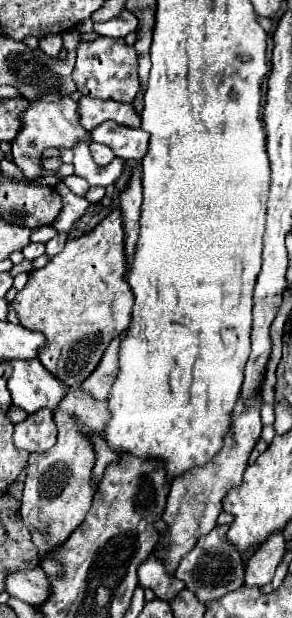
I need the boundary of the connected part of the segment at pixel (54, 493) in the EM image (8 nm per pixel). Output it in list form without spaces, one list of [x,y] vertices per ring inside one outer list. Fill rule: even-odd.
[[[72,388],[72,392],[68,392],[68,396],[64,396],[64,400],[60,402],[60,408],[56,408],[56,412],[54,412],[54,422],[58,426],[58,442],[50,450],[30,454],[30,458],[28,458],[20,514],[22,514],[24,524],[30,528],[32,542],[38,548],[40,560],[50,558],[54,554],[54,548],[58,550],[68,540],[68,536],[84,522],[84,516],[92,504],[92,488],[88,488],[88,480],[92,476],[94,456],[92,456],[92,448],[88,448],[88,440],[84,440],[84,436],[80,436],[80,432],[76,432],[76,428],[72,428],[72,416],[80,416],[80,420],[84,420],[84,424],[88,424],[90,428],[96,428],[96,432],[100,432],[100,428],[104,426],[104,402],[92,400],[80,388]]]

